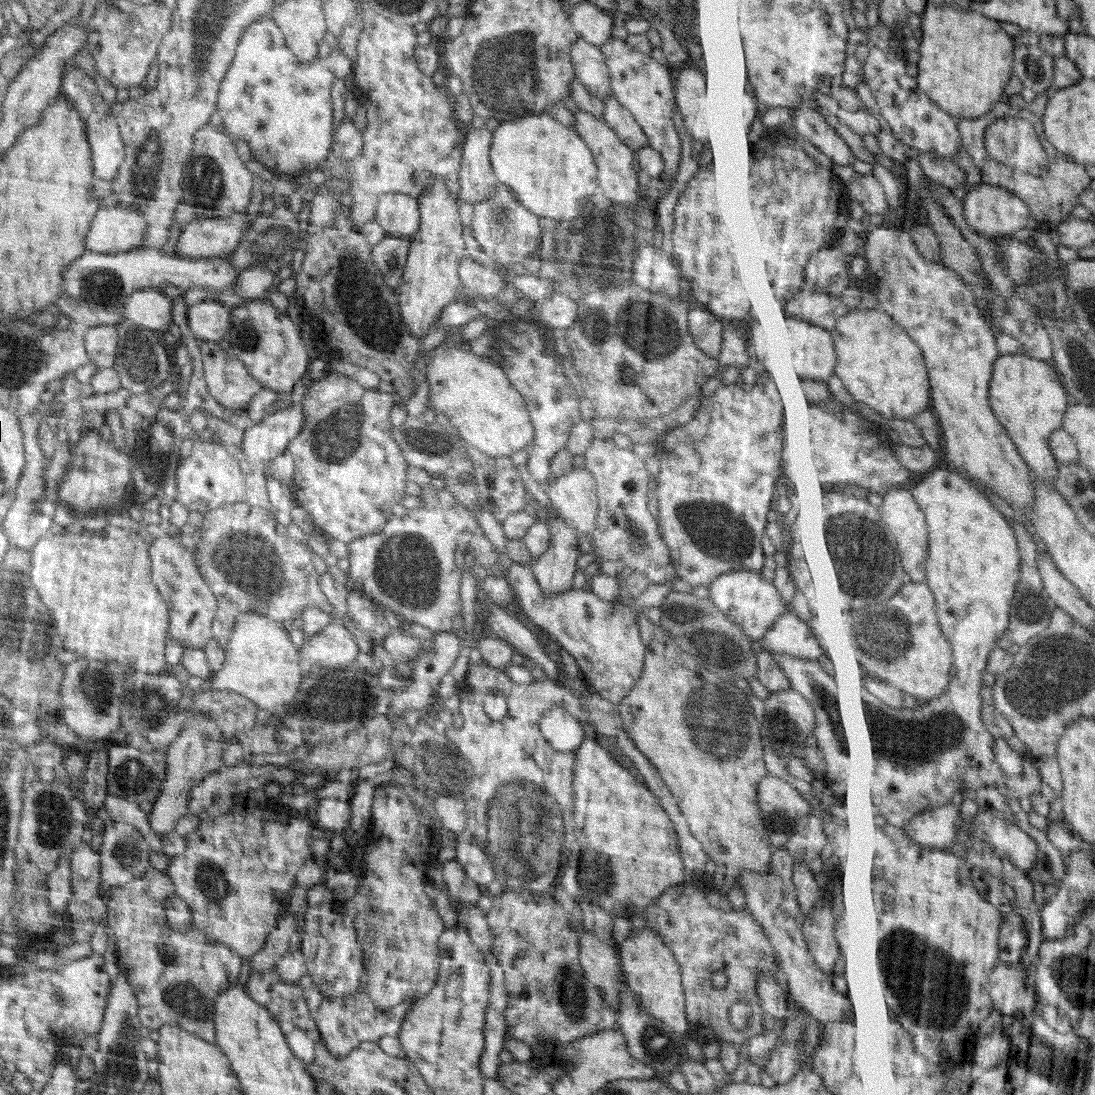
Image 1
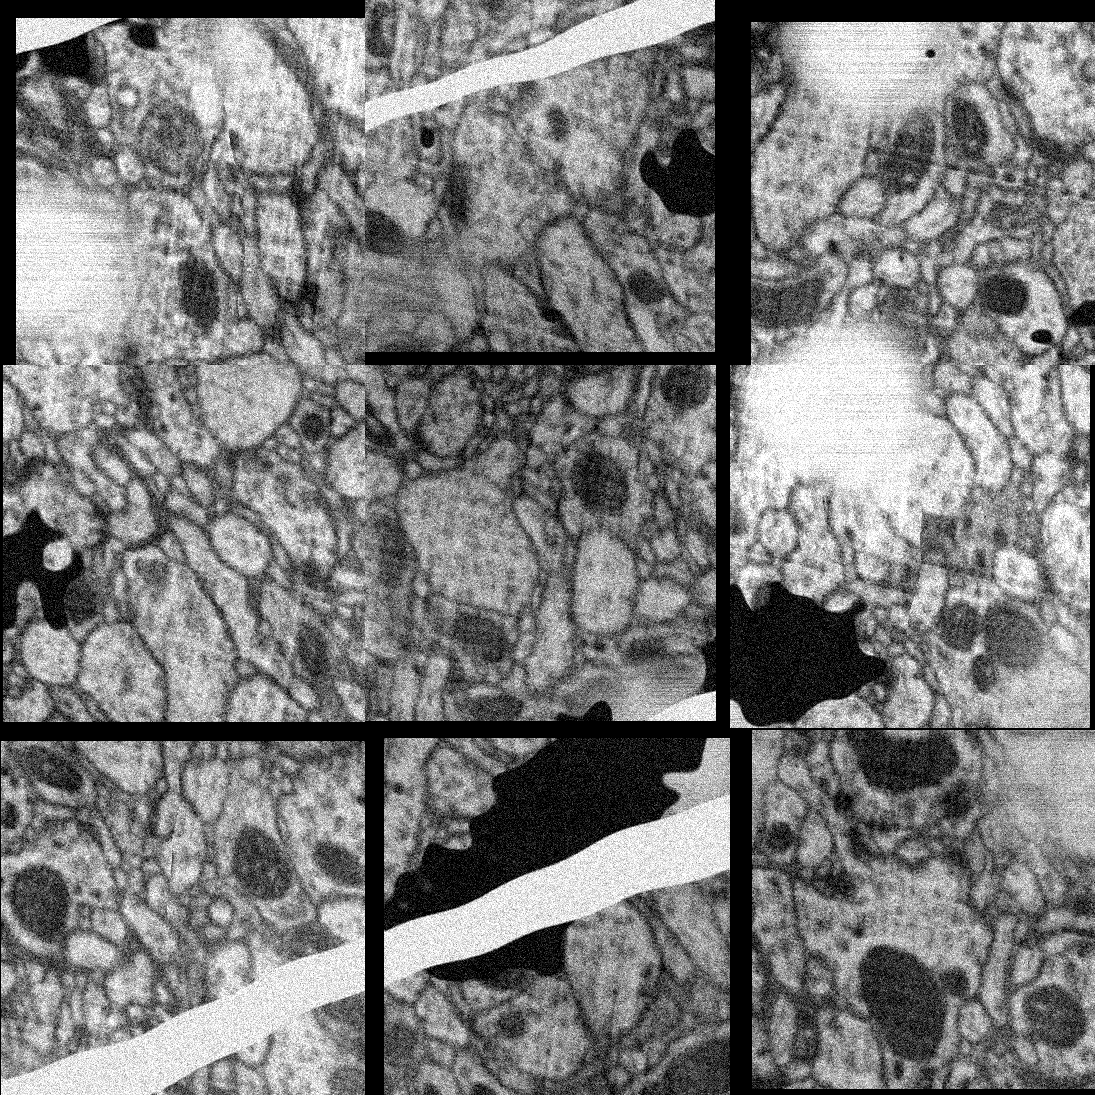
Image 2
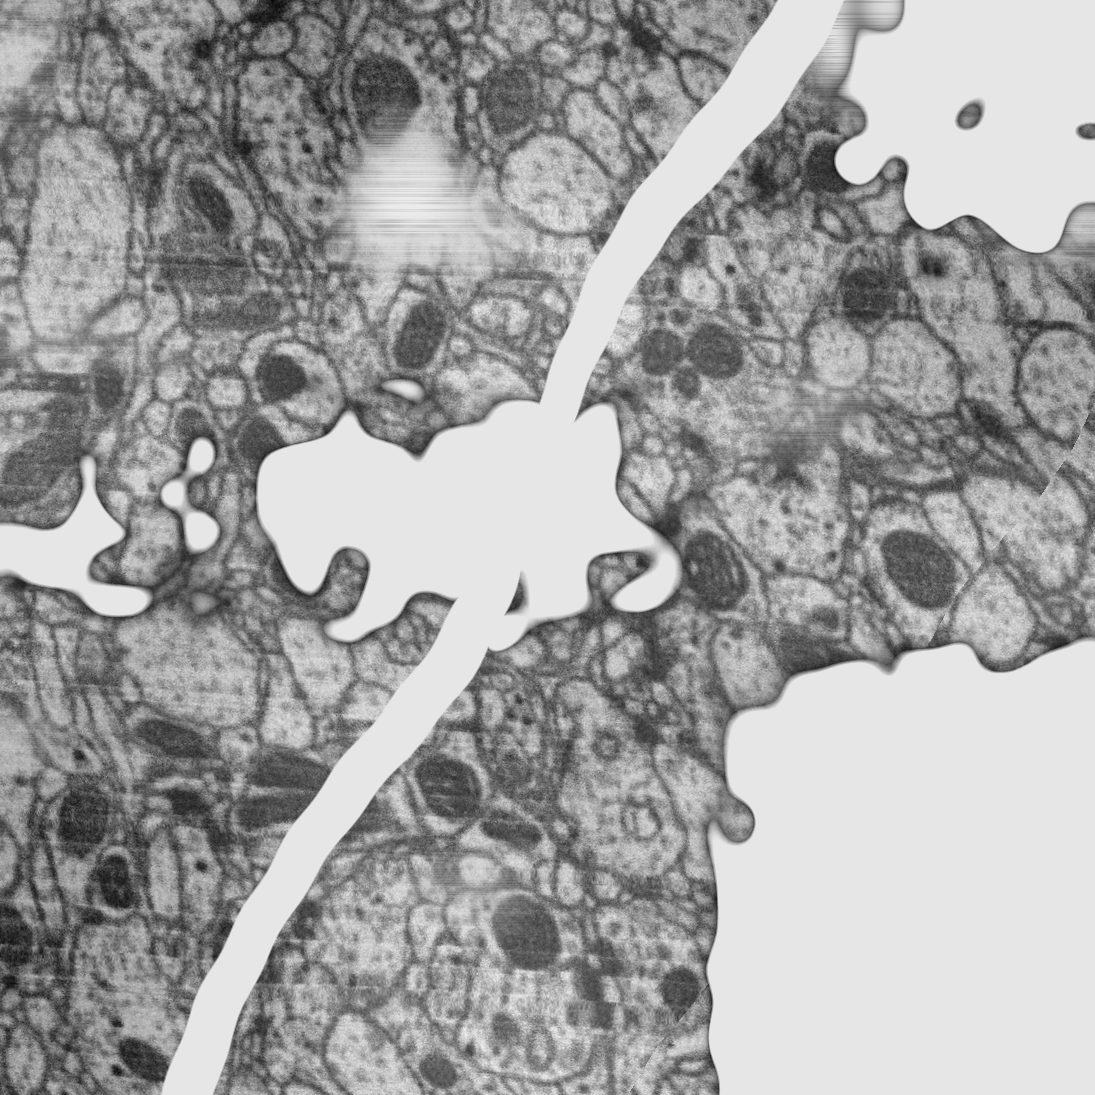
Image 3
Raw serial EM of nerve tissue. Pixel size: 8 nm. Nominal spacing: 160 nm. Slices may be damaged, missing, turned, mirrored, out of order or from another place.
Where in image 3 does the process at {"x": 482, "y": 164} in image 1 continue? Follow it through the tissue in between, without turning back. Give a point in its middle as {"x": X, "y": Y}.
{"x": 571, "y": 262}

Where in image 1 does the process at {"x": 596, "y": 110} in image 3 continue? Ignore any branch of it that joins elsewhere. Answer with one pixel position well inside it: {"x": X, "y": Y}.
{"x": 618, "y": 163}

